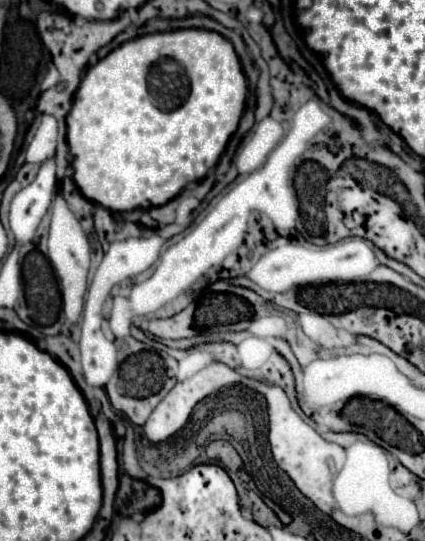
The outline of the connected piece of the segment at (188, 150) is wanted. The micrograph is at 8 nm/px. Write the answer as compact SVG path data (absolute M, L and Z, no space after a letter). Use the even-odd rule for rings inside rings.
M185 28L127 40L91 66L75 92L73 108L67 116L67 142L75 184L85 198L115 212L129 212L135 208L147 210L167 204L189 182L201 180L209 168L217 164L231 134L239 126L245 96L247 78L241 70L239 56L233 44L219 32ZM173 104L181 106L171 110Z

